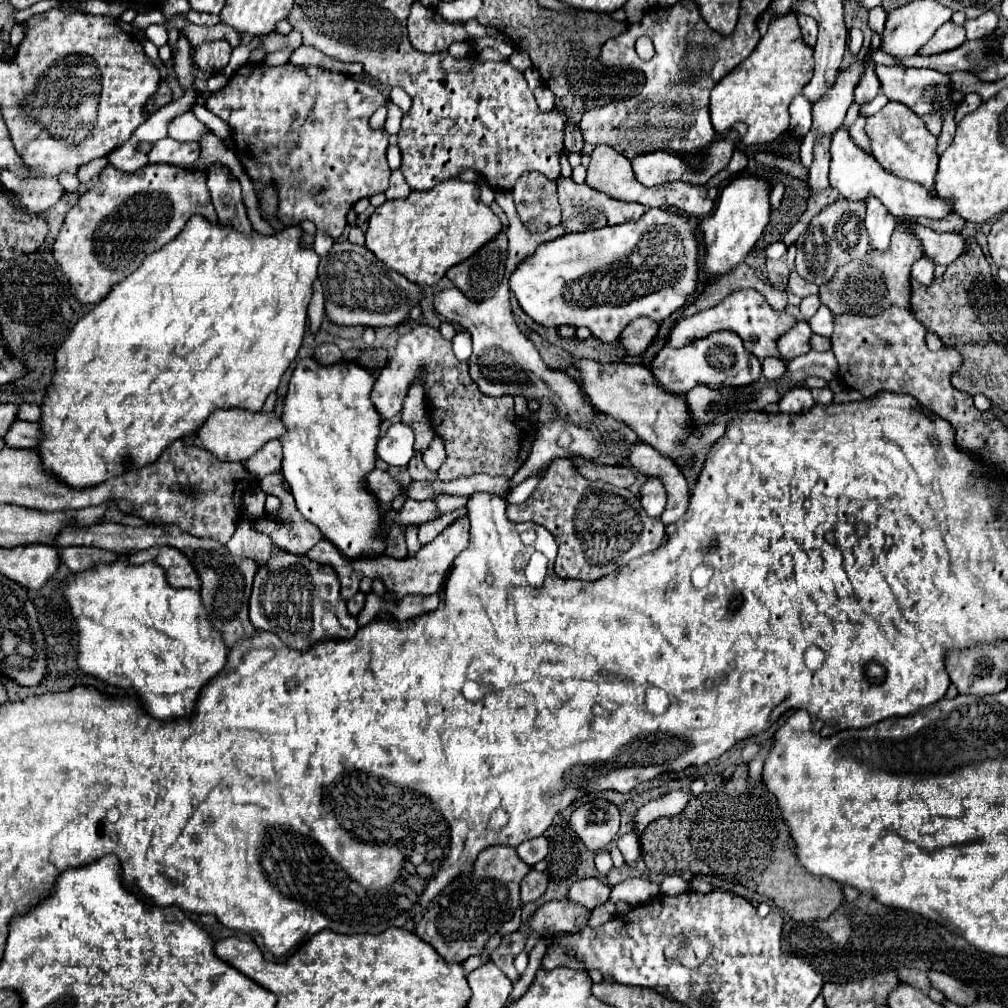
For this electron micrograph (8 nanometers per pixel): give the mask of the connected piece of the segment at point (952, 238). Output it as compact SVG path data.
M911 223L911 229L921 239L923 253L931 257L935 265L951 265L967 251L967 241L961 233L935 233L917 223Z

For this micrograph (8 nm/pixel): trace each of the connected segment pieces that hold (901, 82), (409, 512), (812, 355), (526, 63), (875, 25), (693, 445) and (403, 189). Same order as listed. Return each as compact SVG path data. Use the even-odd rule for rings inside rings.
M881 63L875 65L875 73L877 73L877 77L881 81L881 89L889 97L889 101L899 101L899 103L907 105L911 111L915 111L917 115L925 115L925 113L945 107L945 123L943 123L941 135L937 137L937 155L941 155L955 137L953 115L955 115L957 105L951 105L951 99L949 99L949 95L953 91L953 87L949 85L949 75L943 75L943 73L939 75L933 69L911 69L911 67L903 67L903 65L881 65Z
M407 499L403 509L399 513L395 511L389 511L385 515L385 523L387 523L387 529L391 527L393 521L399 521L403 525L409 525L409 523L415 523L415 525L421 525L421 523L427 523L427 521L433 521L437 517L437 503L427 499L427 501L413 501L413 499Z
M809 351L805 355L799 355L787 363L785 375L789 377L791 387L803 387L807 377L823 377L825 381L831 381L837 373L837 361L833 351Z
M517 49L517 51L513 51L513 53L511 53L509 63L511 63L515 69L519 69L519 71L525 71L527 67L531 67L531 59L529 59L529 57L527 57L527 53L525 53L525 51L521 51L521 49Z
M875 7L875 9L871 9L871 11L869 11L869 27L871 27L871 31L873 31L873 33L883 35L885 17L887 17L887 13L885 13L885 9L883 9L883 7Z
M761 377L759 381L747 385L747 387L735 387L735 389L709 389L705 385L699 385L695 389L691 389L691 393L687 393L687 403L691 407L691 417L693 417L693 425L701 431L701 437L689 437L685 441L687 449L693 449L695 455L701 455L707 447L711 447L723 433L725 433L725 423L731 421L731 417L739 415L741 411L763 411L769 403L779 403L779 393L775 393L775 385L785 385L787 381L777 379L777 381L769 381L765 377Z
M393 171L389 189L385 191L385 197L387 197L387 199L405 199L409 193L411 193L411 187L407 185L403 173L401 173L401 171Z

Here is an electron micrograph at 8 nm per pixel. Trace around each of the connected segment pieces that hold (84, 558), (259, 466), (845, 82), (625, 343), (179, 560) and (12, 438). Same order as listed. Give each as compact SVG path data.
M59 547L59 557L61 561L75 573L93 569L95 563L99 561L113 561L123 555L115 555L111 551L95 551L91 547Z
M269 441L261 453L255 453L255 457L249 457L245 461L245 467L247 471L261 479L265 475L271 475L271 473L279 473L281 471L281 459L283 459L283 451L281 451L281 443L279 441Z
M853 63L849 69L837 75L835 85L827 95L813 105L813 127L801 145L801 163L805 167L813 161L813 143L817 135L833 135L833 131L843 123L849 105L853 103L853 89L863 73L863 63Z
M641 317L629 321L629 325L619 335L619 343L627 355L635 357L645 353L645 349L651 345L655 335L657 335L657 323L649 321L647 317Z
M159 547L159 555L155 559L155 563L163 565L169 585L171 587L189 587L199 591L201 581L199 575L195 573L193 565L189 563L189 559L175 547Z
M13 421L11 429L5 433L3 441L11 449L31 449L39 441L39 425L37 423L27 423L27 421Z

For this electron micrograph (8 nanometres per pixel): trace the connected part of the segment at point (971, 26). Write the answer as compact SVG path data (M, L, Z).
M989 11L989 13L983 13L981 17L977 19L967 19L965 21L965 29L967 29L967 39L981 39L983 35L991 35L991 33L997 33L997 13L995 11Z

